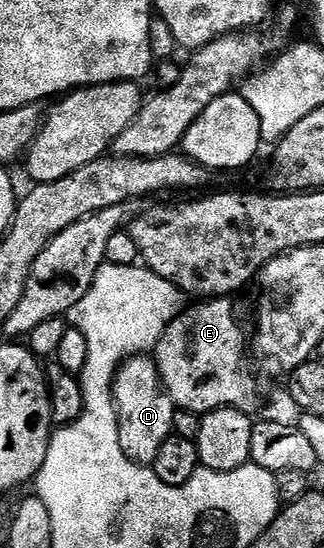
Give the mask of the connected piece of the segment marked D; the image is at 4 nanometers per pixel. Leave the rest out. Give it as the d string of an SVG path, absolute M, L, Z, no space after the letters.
M148 354L126 359L113 378L113 406L117 408L119 445L133 463L151 465L163 441L173 434L173 398L166 393L157 364Z

